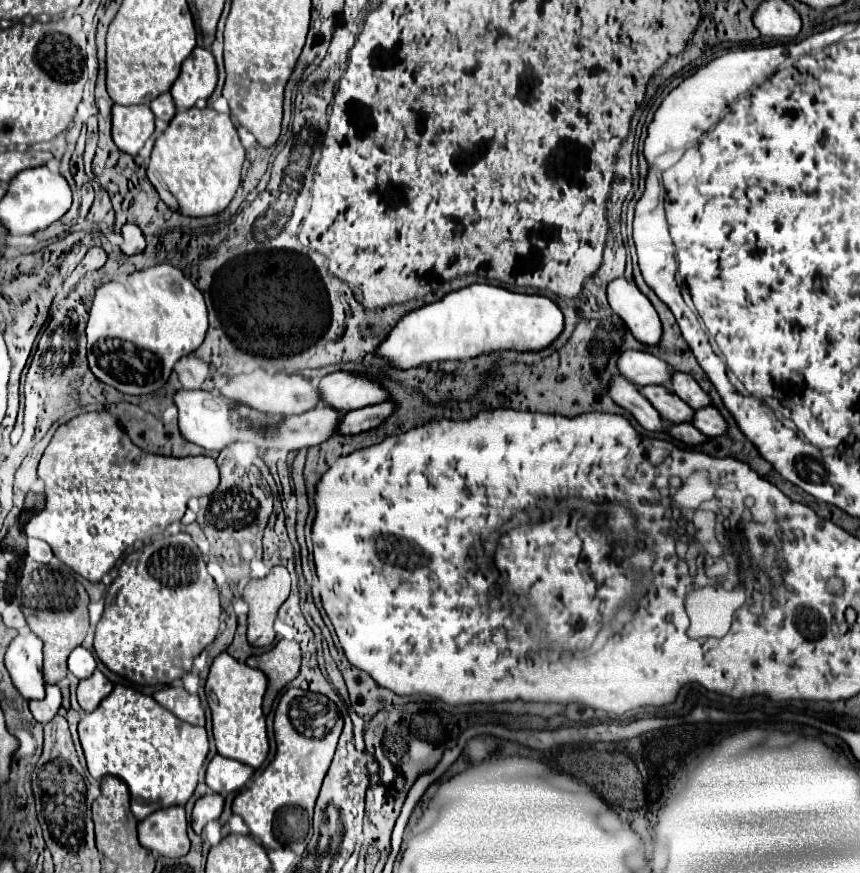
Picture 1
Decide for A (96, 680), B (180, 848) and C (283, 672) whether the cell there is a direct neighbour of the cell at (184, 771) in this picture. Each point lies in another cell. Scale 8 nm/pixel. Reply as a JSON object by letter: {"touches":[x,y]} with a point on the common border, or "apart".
{"A":{"touches":[100,701]},"B":{"touches":[161,809]},"C":"apart"}

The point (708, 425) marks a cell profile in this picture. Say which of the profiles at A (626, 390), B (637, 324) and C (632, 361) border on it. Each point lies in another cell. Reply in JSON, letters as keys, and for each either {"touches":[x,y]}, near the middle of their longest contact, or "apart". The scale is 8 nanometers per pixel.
{"A":"apart","B":"apart","C":"apart"}

